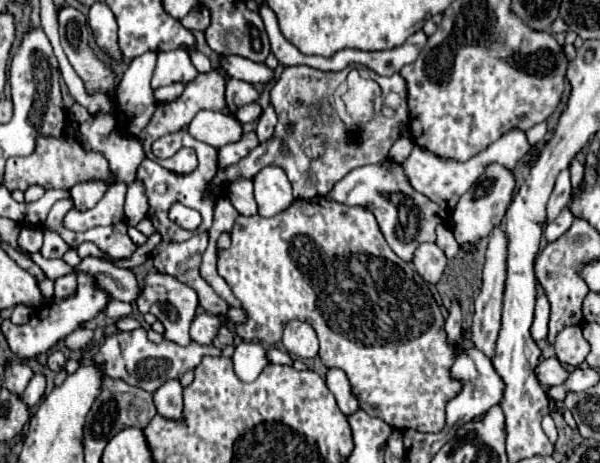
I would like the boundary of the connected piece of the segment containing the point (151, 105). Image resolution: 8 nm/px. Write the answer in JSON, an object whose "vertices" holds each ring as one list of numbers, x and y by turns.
{"vertices":[[145,52,143,56,133,58,115,90,117,110,123,124,127,126,127,132,133,136,137,136,151,122,151,116,159,106,149,84,155,68,155,58,155,52]]}

